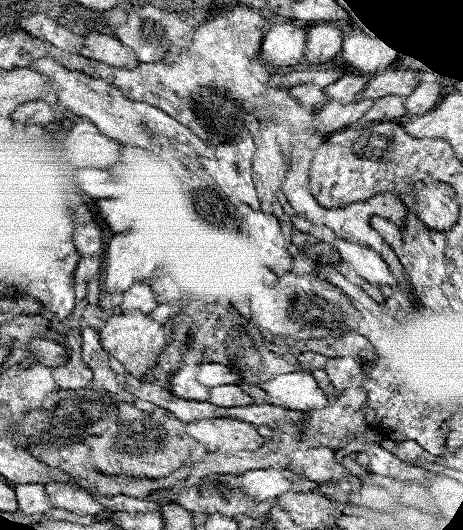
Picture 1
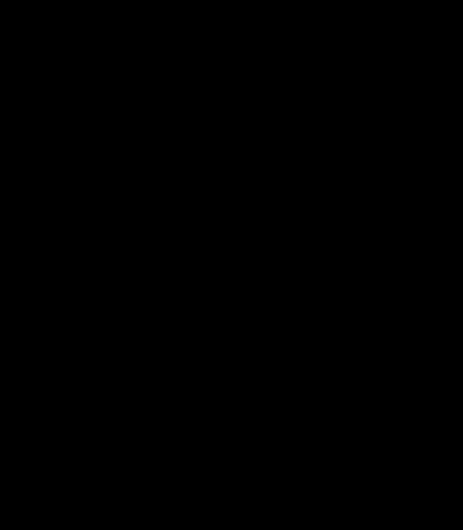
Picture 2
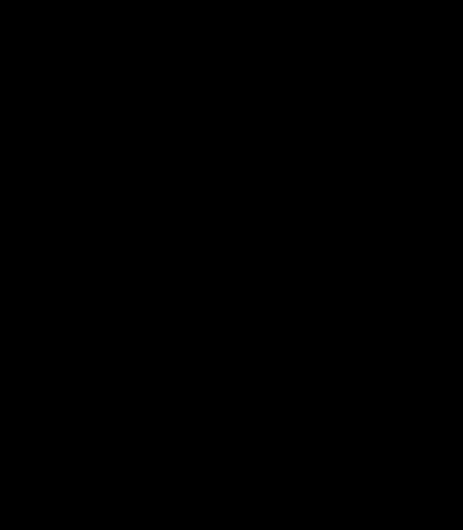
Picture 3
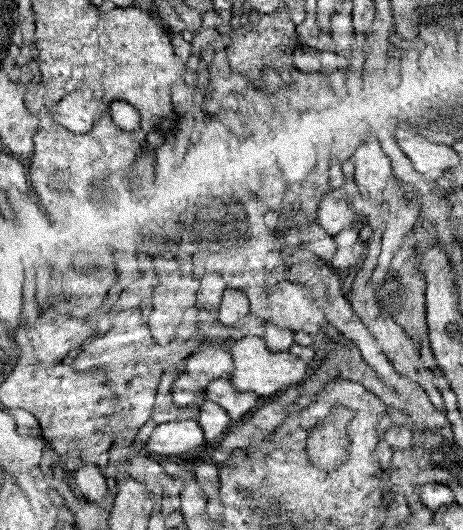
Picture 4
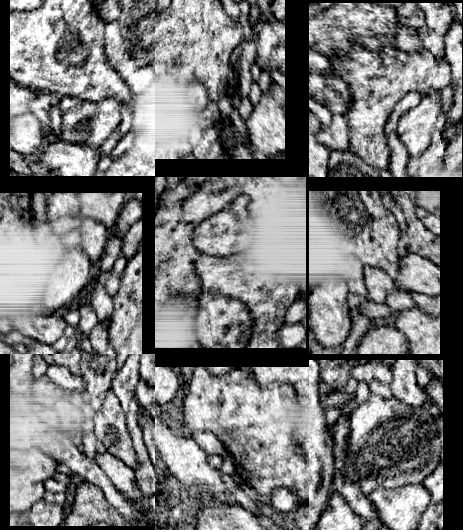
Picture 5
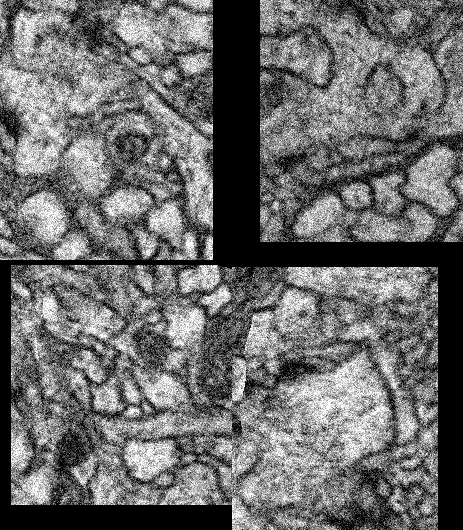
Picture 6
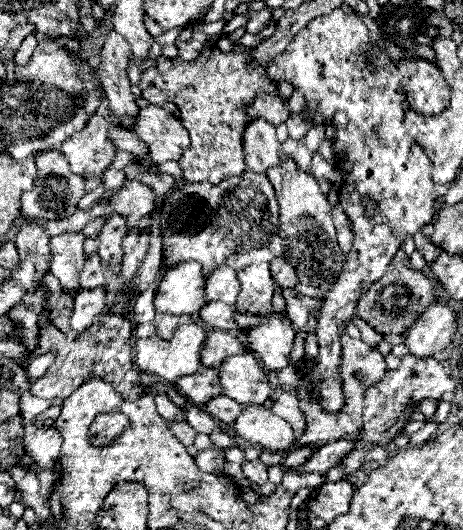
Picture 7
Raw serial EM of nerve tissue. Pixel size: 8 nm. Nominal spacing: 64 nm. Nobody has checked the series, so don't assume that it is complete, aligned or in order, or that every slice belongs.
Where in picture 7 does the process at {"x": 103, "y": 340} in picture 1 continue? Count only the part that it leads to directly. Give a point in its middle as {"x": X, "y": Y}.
{"x": 182, "y": 289}

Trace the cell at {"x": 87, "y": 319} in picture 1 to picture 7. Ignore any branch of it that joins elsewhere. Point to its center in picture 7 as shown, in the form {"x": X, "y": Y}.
{"x": 144, "y": 307}

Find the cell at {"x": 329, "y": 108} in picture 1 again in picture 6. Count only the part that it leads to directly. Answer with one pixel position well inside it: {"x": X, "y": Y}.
{"x": 166, "y": 220}

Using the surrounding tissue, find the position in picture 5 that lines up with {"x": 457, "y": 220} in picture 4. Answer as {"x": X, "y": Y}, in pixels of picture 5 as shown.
{"x": 146, "y": 369}

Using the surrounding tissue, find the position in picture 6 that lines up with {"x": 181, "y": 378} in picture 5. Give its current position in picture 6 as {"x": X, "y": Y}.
{"x": 56, "y": 185}

